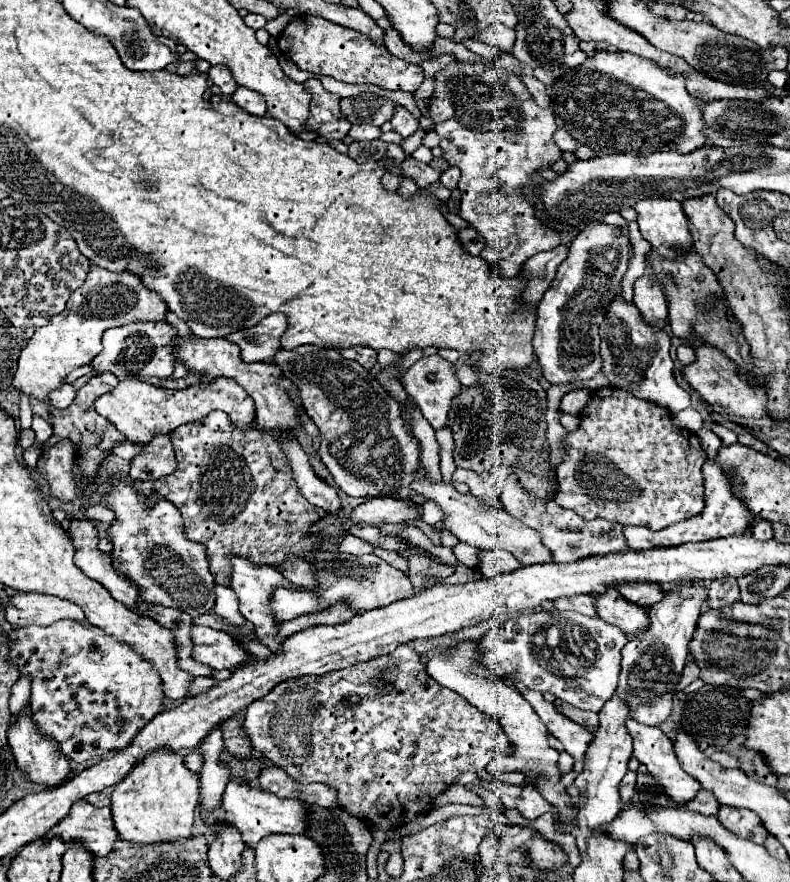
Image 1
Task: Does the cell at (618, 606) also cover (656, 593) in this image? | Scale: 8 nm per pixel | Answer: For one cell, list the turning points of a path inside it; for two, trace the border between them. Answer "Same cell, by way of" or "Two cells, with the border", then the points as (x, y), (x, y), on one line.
Two cells, with the border (616, 587), (617, 591), (631, 603), (648, 608)

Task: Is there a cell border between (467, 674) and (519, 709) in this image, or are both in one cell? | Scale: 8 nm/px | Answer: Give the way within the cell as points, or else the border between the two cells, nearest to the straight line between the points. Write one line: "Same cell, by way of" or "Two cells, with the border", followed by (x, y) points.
Same cell, by way of (498, 708)

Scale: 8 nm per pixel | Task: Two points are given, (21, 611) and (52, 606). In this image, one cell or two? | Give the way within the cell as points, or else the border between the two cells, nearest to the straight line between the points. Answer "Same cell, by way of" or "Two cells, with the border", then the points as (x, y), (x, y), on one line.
Same cell, by way of (25, 613), (30, 606)

